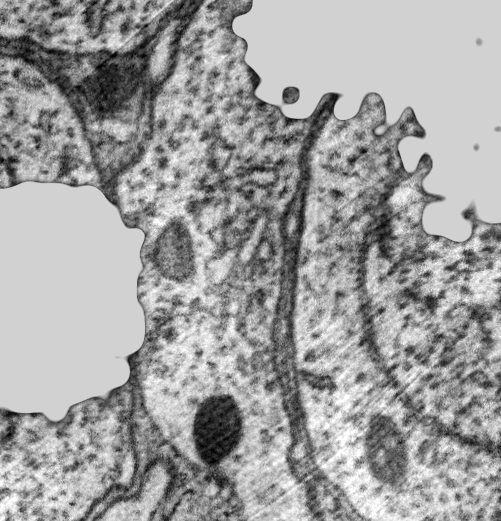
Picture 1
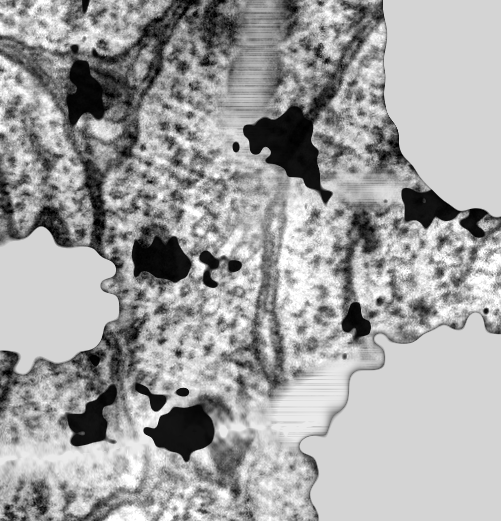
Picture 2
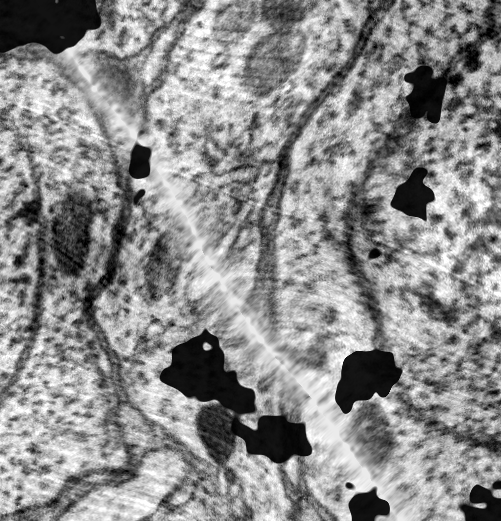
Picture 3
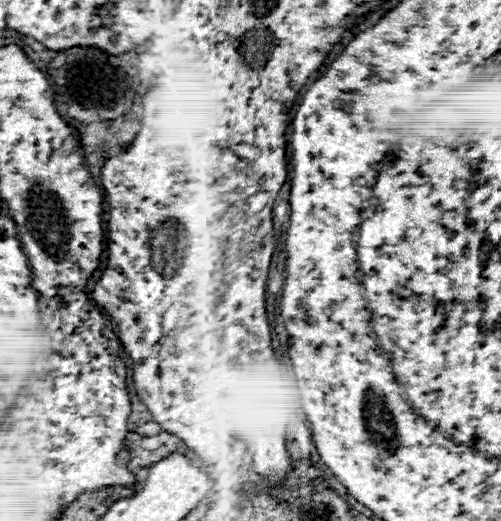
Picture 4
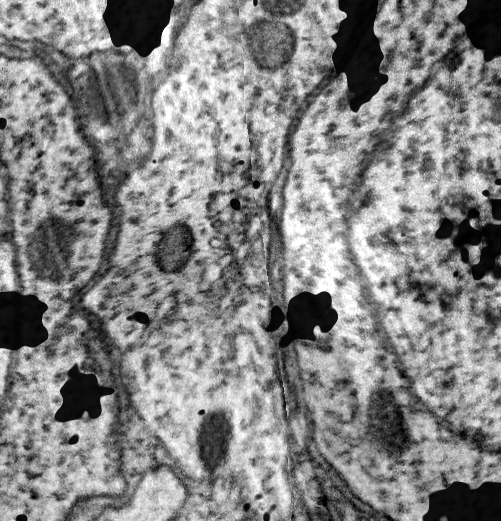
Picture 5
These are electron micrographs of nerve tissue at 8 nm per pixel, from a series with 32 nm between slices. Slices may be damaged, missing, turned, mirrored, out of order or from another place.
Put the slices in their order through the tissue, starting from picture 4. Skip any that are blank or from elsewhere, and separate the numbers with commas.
4, 5, 3, 1, 2

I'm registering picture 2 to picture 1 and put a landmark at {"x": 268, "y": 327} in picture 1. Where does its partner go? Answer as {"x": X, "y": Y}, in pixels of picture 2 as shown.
{"x": 249, "y": 321}

